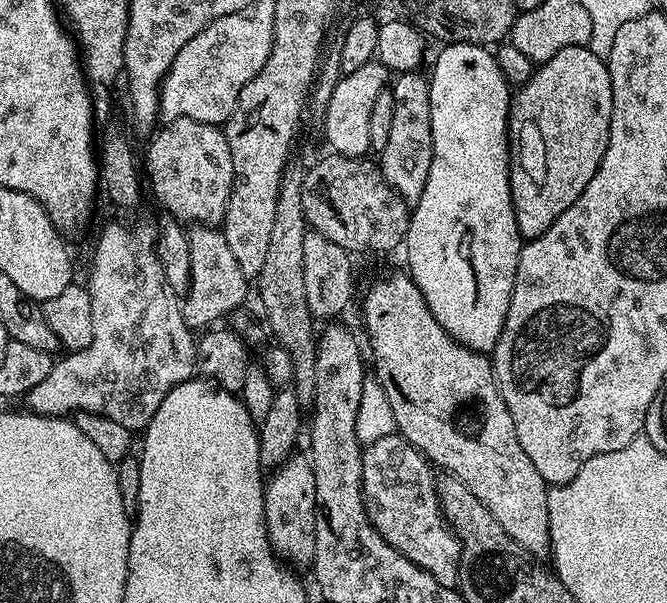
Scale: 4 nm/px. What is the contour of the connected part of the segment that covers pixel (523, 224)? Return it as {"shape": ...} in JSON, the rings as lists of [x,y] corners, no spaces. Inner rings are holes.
{"shape":[[[566,46],[566,50],[558,50],[558,54],[554,54],[554,58],[543,61],[533,71],[529,80],[515,89],[512,97],[512,105],[508,107],[508,147],[510,149],[508,181],[510,182],[510,194],[514,202],[514,218],[518,222],[520,235],[525,241],[530,241],[538,238],[542,234],[546,234],[546,230],[550,230],[550,226],[554,226],[557,218],[566,210],[570,210],[570,206],[574,206],[574,202],[578,202],[582,190],[586,190],[586,186],[590,186],[590,178],[594,178],[594,174],[602,162],[602,154],[606,154],[606,146],[610,138],[611,113],[612,83],[610,82],[608,65],[605,57],[594,54],[592,49],[587,46]]]}

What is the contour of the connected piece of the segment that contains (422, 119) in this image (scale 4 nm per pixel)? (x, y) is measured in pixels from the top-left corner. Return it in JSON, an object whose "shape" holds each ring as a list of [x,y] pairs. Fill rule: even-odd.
{"shape":[[[423,71],[401,72],[391,81],[394,98],[394,119],[390,125],[390,139],[378,153],[378,167],[382,178],[399,194],[405,203],[414,206],[426,190],[426,178],[432,161],[432,127],[430,126],[429,77]]]}

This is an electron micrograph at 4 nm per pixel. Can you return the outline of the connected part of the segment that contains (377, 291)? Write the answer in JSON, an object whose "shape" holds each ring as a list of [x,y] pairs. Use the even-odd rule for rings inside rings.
{"shape":[[[404,270],[392,272],[389,276],[384,276],[369,286],[368,293],[364,296],[364,328],[368,331],[367,351],[368,348],[372,351],[370,368],[371,371],[372,368],[376,371],[373,372],[374,379],[382,386],[382,390],[386,390],[386,399],[390,401],[390,410],[394,410],[396,432],[411,442],[437,469],[444,468],[440,470],[443,470],[447,475],[458,478],[458,482],[462,482],[462,486],[466,486],[466,490],[470,490],[470,494],[474,494],[474,498],[478,498],[478,502],[482,502],[482,506],[486,506],[486,510],[490,510],[490,514],[494,514],[494,522],[498,522],[498,526],[502,526],[502,530],[506,530],[506,534],[510,534],[510,538],[517,540],[529,556],[540,562],[547,561],[552,551],[550,518],[548,517],[550,485],[544,481],[542,474],[538,474],[538,470],[534,470],[534,462],[530,462],[526,450],[522,450],[522,442],[518,442],[518,434],[514,430],[514,418],[510,418],[510,410],[496,385],[496,371],[492,369],[491,359],[483,352],[475,352],[473,348],[462,346],[454,338],[450,338],[450,334],[446,334],[446,330],[442,330],[442,326],[438,326],[438,322],[430,314],[430,308],[426,306],[426,302],[422,298],[418,286]]]}

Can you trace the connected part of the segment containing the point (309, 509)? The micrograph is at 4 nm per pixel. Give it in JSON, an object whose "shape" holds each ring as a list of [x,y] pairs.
{"shape":[[[300,455],[289,456],[267,477],[264,485],[264,521],[273,553],[297,569],[307,569],[314,558],[316,541],[316,487],[311,459]]]}

